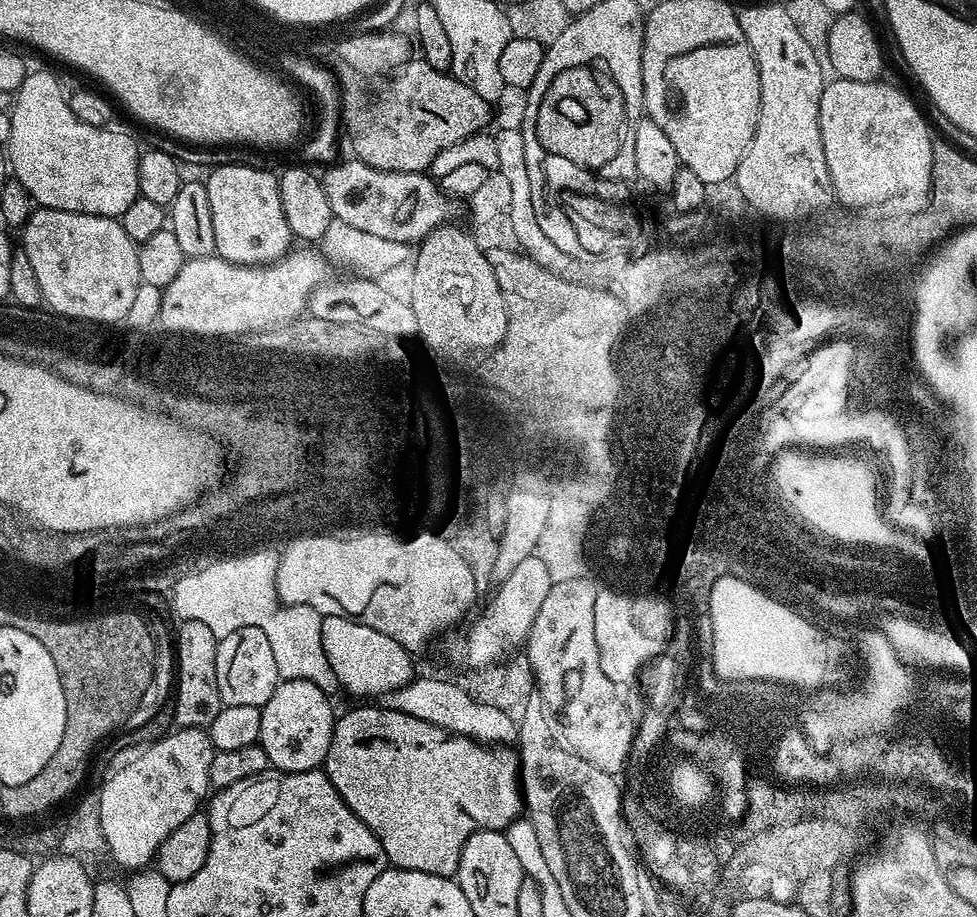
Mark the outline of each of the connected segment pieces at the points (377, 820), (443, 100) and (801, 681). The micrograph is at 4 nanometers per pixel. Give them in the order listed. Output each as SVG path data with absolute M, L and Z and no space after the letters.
M372 702L365 704L368 704L365 708L352 708L341 720L339 717L333 723L332 741L328 747L322 771L330 778L330 782L338 790L338 794L344 799L346 806L350 806L350 810L354 810L354 814L358 814L358 818L362 818L362 822L366 822L366 826L370 826L370 830L378 838L378 842L382 842L382 850L391 867L418 870L435 876L455 877L462 858L462 846L474 833L505 830L521 815L522 775L517 753L508 746L489 746L487 743L472 740L468 736L456 735L437 725L432 725L430 722L423 721L422 718L403 713L402 710L384 708Z
M411 58L387 77L383 81L384 88L380 88L369 99L366 105L366 110L361 113L354 113L350 118L350 124L346 128L348 140L352 143L351 155L357 160L366 162L366 166L370 166L374 170L386 170L387 172L423 172L427 173L434 162L434 158L438 157L443 148L454 146L455 143L462 142L463 139L468 139L476 133L483 133L488 128L487 124L491 125L494 120L494 108L489 101L482 98L482 94L474 94L474 90L470 90L470 86L466 86L462 82L458 82L455 76L448 72L439 72L434 70L433 67L428 66L426 61L421 58Z
M722 576L718 578L715 584L711 587L711 592L706 603L706 612L712 620L713 630L713 648L710 653L712 663L710 663L710 666L714 673L722 680L758 679L766 680L771 684L778 684L778 682L780 682L796 688L807 688L807 690L813 690L818 686L818 682L820 682L820 668L824 668L825 637L821 636L820 633L817 633L815 627L804 624L803 620L797 619L796 616L792 616L791 612L788 612L782 605L781 599L768 595L764 590L756 585L752 585L752 583L745 581L740 577Z

